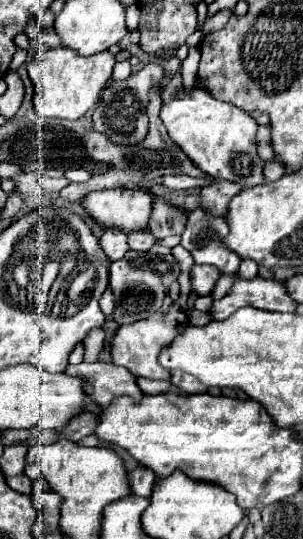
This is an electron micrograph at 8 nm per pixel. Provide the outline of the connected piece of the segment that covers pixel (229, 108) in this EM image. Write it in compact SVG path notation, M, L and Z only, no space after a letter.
M196 86L190 94L172 98L164 104L160 118L170 138L188 154L188 158L206 174L216 180L240 182L244 186L256 186L264 182L264 162L256 152L256 130L258 122L238 106L220 102L204 86Z

